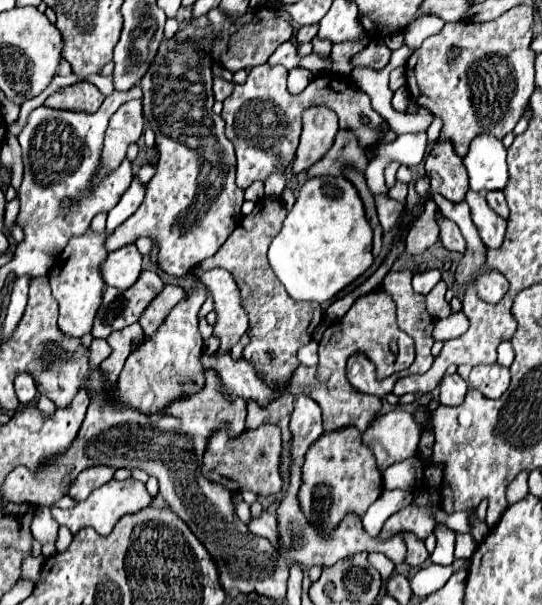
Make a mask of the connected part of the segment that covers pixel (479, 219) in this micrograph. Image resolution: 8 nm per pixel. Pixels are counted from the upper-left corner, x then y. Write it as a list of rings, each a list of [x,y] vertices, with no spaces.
[[[469,190],[466,194],[465,201],[471,207],[471,219],[477,225],[479,237],[487,249],[501,247],[501,241],[505,239],[505,229],[507,221],[501,219],[485,201],[483,195],[473,193]]]

